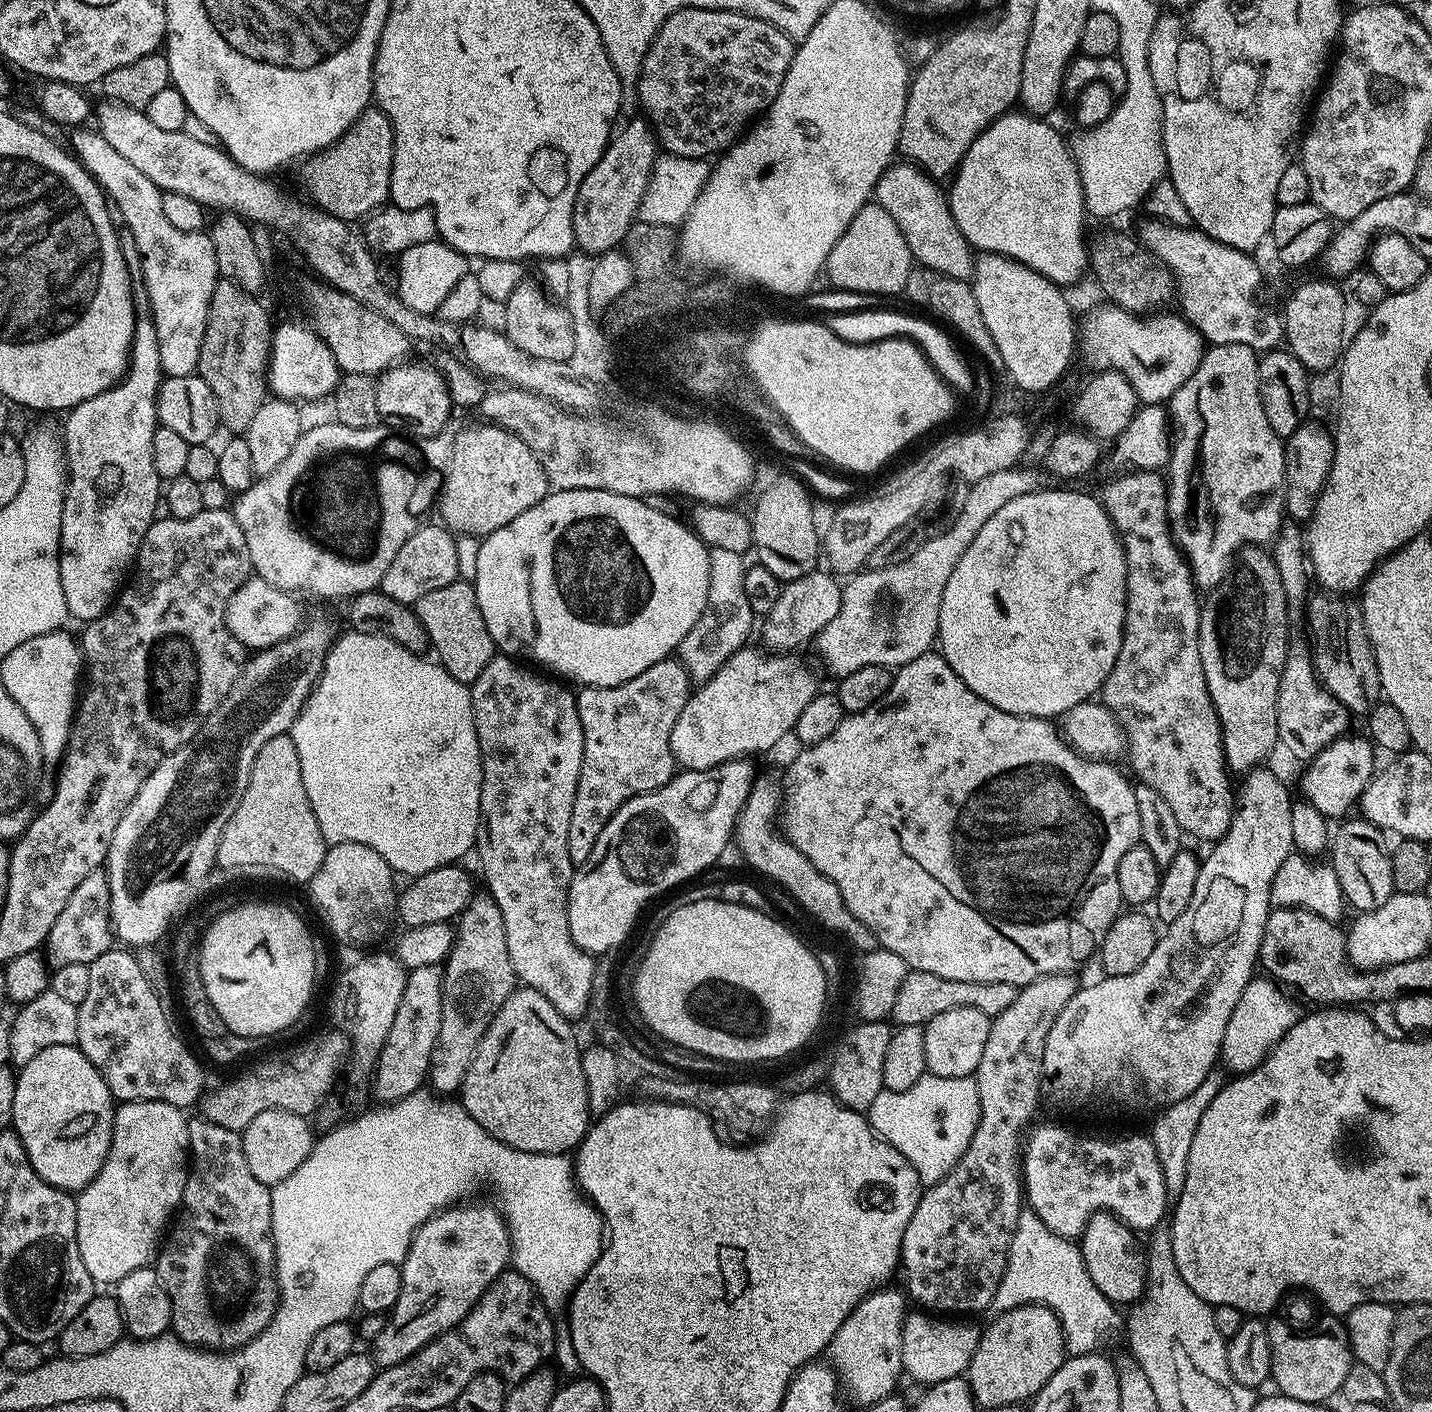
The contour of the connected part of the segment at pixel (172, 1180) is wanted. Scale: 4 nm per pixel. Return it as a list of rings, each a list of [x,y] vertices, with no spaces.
[[[126,1100],[113,1111],[112,1141],[104,1164],[75,1197],[78,1254],[82,1254],[86,1274],[90,1274],[97,1285],[115,1286],[126,1274],[134,1274],[134,1270],[147,1268],[155,1261],[170,1221],[184,1198],[190,1171],[188,1121],[189,1117],[181,1109],[157,1100]]]

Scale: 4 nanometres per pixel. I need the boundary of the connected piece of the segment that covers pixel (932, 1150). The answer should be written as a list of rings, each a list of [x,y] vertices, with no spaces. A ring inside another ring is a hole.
[[[926,1074],[922,1078],[918,1078],[918,1082],[914,1082],[914,1086],[910,1086],[910,1090],[902,1090],[901,1092],[880,1092],[878,1098],[874,1098],[874,1102],[868,1108],[866,1113],[868,1122],[876,1133],[884,1139],[890,1146],[894,1146],[900,1151],[904,1157],[914,1166],[914,1170],[918,1174],[921,1185],[931,1186],[943,1180],[945,1176],[951,1173],[952,1169],[964,1156],[964,1152],[970,1146],[970,1142],[976,1133],[976,1127],[980,1124],[980,1099],[978,1098],[978,1090],[976,1089],[976,1081],[972,1076],[963,1076],[962,1078],[942,1078],[941,1076],[933,1076]]]

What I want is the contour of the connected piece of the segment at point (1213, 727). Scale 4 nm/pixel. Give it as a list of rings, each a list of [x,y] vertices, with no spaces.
[[[1132,470],[1125,476],[1120,476],[1117,480],[1112,480],[1105,486],[1101,492],[1098,492],[1098,501],[1107,514],[1112,529],[1120,542],[1120,547],[1124,552],[1124,566],[1126,576],[1126,598],[1124,599],[1124,633],[1122,634],[1122,646],[1118,650],[1118,658],[1114,662],[1114,670],[1106,678],[1102,689],[1102,703],[1108,709],[1108,715],[1118,725],[1122,733],[1123,743],[1126,745],[1126,756],[1132,763],[1132,768],[1136,771],[1136,776],[1140,779],[1139,783],[1145,788],[1153,788],[1165,802],[1174,810],[1174,818],[1178,818],[1178,826],[1181,833],[1197,836],[1200,840],[1209,840],[1215,842],[1221,840],[1232,826],[1234,819],[1234,784],[1232,788],[1233,777],[1230,775],[1228,758],[1224,754],[1224,731],[1220,728],[1220,719],[1216,713],[1216,708],[1212,704],[1211,694],[1208,693],[1208,682],[1204,673],[1204,663],[1200,653],[1200,610],[1201,601],[1196,601],[1196,592],[1198,586],[1194,581],[1194,572],[1190,567],[1189,561],[1181,552],[1176,544],[1172,541],[1172,534],[1168,526],[1168,496],[1164,486],[1164,480],[1158,476],[1154,470]]]

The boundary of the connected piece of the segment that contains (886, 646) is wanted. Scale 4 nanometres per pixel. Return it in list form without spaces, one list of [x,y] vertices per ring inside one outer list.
[[[953,524],[943,530],[941,536],[925,539],[921,548],[906,562],[861,570],[843,581],[840,609],[830,622],[826,622],[814,641],[825,670],[833,678],[854,674],[854,670],[871,664],[885,664],[895,670],[937,643],[946,582],[950,582],[958,558],[962,558],[970,542],[978,538],[978,532],[972,532],[968,540],[956,540]]]

